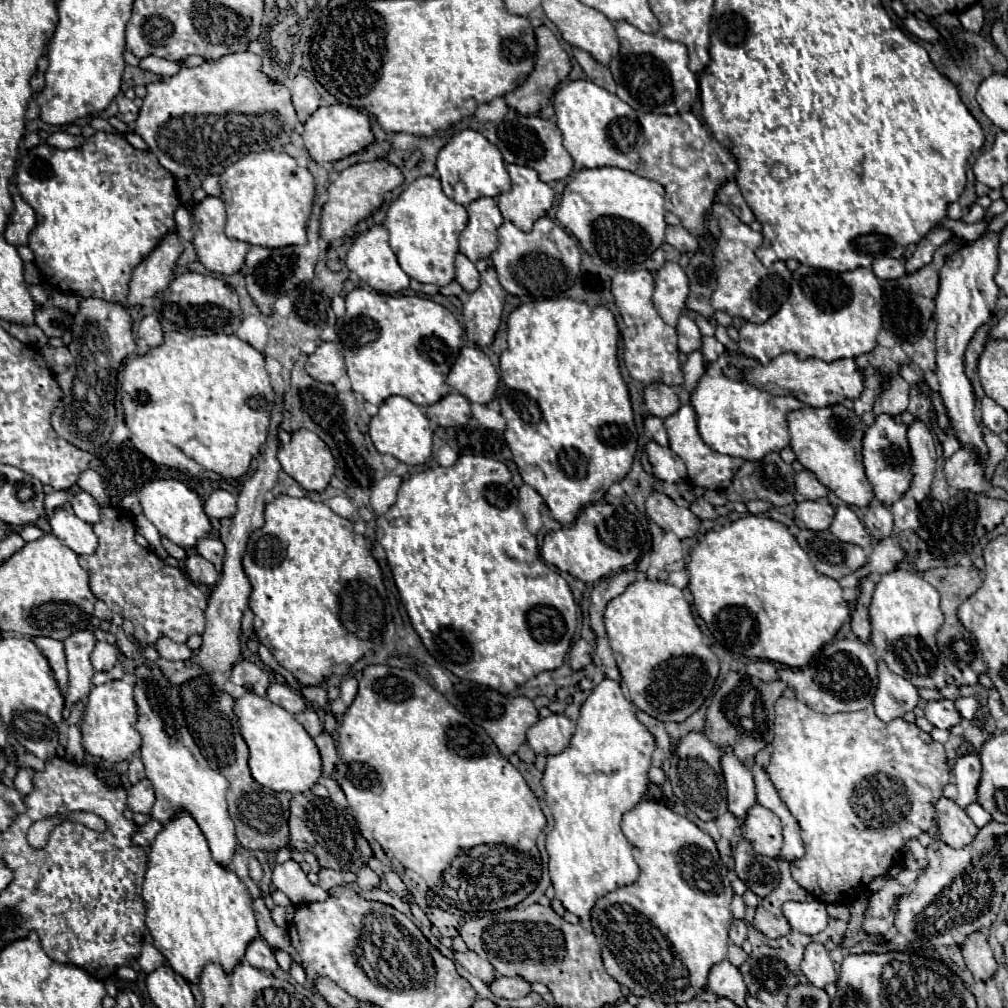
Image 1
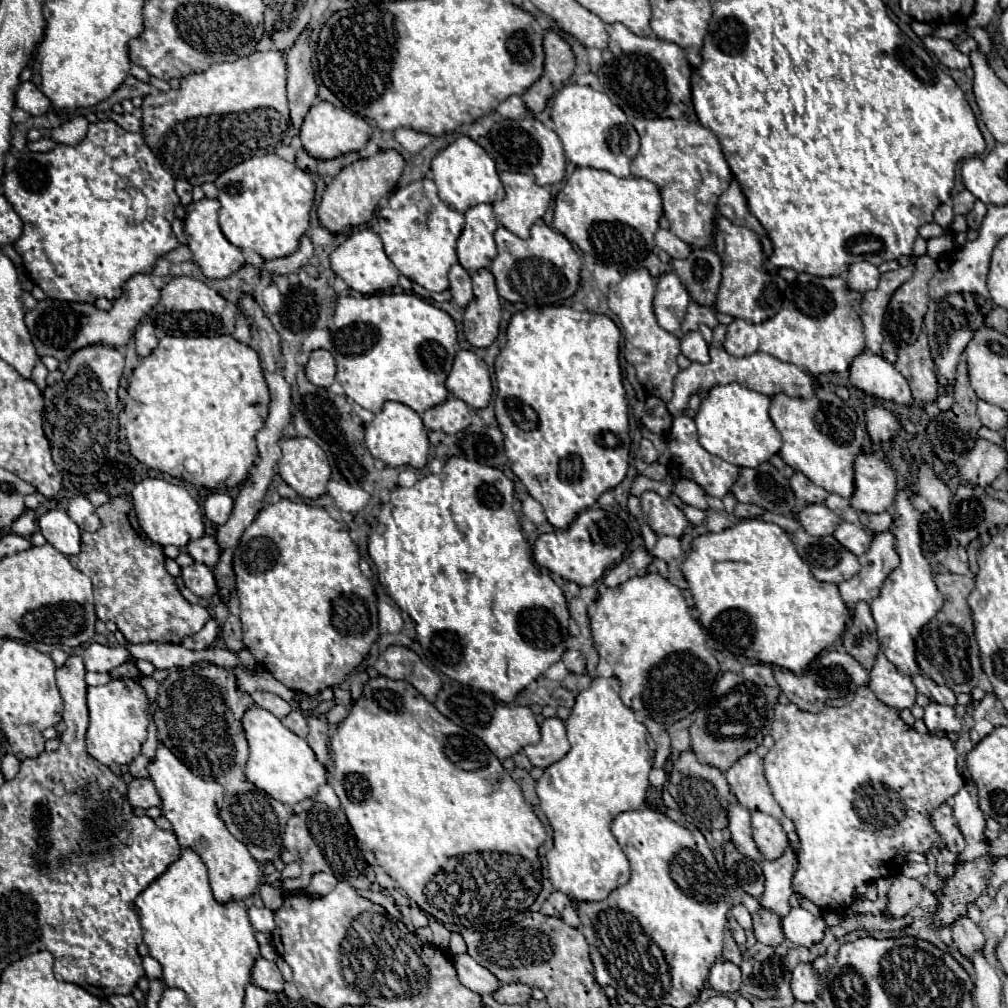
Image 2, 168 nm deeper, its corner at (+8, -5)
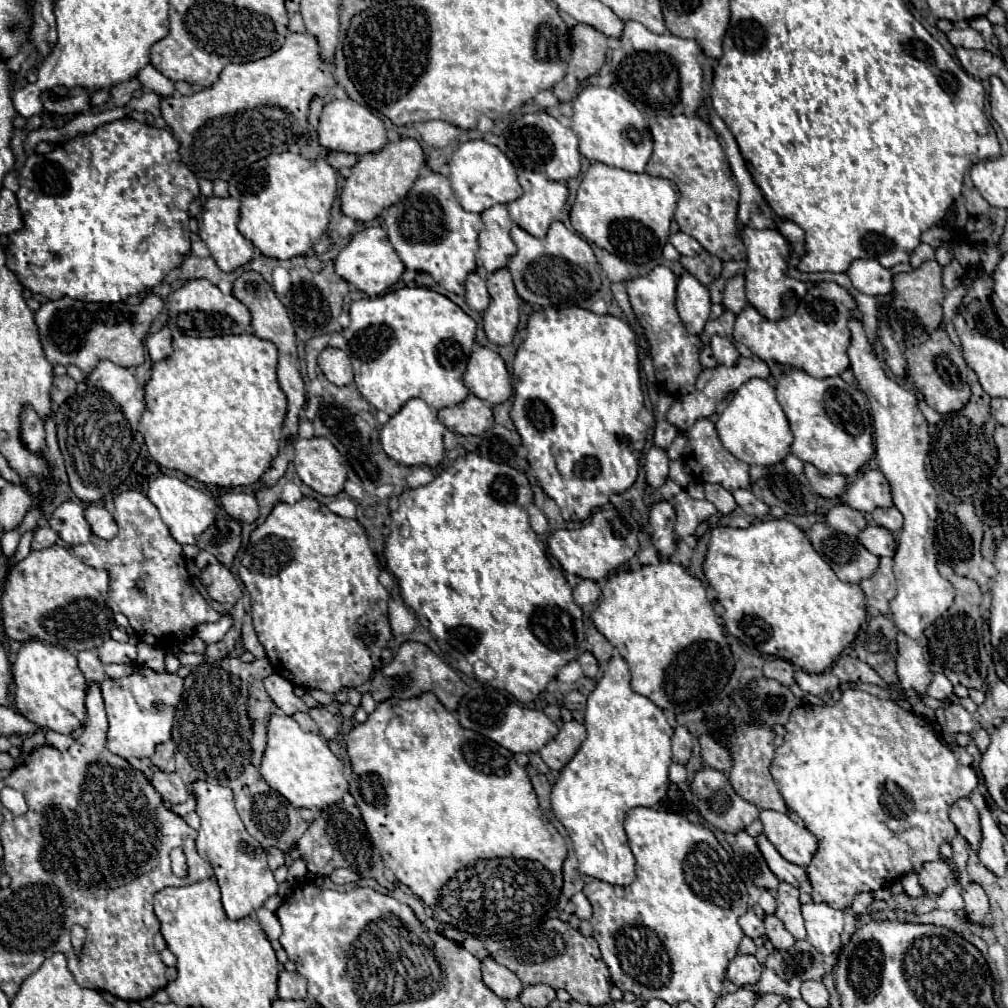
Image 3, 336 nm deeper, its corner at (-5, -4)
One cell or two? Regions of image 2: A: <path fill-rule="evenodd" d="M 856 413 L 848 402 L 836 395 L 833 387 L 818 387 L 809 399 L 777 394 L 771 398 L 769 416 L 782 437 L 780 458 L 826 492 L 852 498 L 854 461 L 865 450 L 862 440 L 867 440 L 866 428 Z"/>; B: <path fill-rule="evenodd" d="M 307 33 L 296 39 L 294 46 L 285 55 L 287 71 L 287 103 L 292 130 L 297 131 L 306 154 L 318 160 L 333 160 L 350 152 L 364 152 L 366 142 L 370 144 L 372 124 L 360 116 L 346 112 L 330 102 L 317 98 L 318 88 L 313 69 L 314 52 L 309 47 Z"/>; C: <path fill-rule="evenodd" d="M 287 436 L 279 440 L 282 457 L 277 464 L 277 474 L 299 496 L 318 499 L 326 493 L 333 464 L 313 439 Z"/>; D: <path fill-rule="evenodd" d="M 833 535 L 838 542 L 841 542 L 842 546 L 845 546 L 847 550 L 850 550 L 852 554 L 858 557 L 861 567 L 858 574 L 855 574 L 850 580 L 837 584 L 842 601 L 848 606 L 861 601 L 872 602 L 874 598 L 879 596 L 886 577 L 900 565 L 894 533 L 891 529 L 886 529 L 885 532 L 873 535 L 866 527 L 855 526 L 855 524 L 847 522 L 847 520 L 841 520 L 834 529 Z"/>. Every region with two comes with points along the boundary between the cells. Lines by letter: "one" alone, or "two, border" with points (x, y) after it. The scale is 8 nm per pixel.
A: one
B: two, border (317, 99), (307, 111), (297, 131)
C: one
D: two, border (873, 535), (867, 549), (857, 556)

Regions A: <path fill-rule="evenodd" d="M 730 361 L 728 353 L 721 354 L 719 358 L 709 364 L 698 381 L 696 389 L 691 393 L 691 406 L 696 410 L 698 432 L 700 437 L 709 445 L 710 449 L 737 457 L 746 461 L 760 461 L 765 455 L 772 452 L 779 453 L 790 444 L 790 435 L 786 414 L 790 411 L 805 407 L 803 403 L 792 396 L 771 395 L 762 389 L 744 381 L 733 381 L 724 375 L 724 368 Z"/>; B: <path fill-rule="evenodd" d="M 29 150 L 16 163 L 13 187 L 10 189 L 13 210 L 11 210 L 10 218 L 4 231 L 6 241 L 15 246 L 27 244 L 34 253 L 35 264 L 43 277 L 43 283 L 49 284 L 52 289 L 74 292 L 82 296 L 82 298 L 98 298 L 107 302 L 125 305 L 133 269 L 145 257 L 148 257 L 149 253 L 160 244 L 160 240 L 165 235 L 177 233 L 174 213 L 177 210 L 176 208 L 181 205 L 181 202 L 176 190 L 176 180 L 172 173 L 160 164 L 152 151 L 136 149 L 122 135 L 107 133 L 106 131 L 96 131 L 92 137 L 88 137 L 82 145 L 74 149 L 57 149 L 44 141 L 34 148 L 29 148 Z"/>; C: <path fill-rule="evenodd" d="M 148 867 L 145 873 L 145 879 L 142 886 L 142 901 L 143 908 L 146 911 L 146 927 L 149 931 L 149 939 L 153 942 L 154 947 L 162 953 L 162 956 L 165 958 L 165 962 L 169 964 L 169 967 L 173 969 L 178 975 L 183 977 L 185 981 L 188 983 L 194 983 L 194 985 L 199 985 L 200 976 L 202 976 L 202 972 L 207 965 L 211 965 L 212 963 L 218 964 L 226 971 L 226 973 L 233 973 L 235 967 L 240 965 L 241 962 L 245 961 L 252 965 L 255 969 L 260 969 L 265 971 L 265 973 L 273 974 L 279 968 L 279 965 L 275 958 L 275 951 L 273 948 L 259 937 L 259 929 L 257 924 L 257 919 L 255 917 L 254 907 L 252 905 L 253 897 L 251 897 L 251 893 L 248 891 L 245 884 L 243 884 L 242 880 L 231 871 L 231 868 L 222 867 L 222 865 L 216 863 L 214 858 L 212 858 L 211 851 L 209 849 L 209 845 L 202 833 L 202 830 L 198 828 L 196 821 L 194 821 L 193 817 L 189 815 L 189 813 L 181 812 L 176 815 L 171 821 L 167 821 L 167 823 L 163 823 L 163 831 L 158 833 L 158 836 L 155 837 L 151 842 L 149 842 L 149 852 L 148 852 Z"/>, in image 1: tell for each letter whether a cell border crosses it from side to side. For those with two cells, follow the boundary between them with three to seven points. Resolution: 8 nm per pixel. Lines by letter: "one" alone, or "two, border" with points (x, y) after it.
A: one
B: two, border (13, 185), (21, 198), (34, 211), (35, 225), (27, 235), (27, 243)
C: two, border (258, 936), (247, 946), (242, 957), (244, 960)

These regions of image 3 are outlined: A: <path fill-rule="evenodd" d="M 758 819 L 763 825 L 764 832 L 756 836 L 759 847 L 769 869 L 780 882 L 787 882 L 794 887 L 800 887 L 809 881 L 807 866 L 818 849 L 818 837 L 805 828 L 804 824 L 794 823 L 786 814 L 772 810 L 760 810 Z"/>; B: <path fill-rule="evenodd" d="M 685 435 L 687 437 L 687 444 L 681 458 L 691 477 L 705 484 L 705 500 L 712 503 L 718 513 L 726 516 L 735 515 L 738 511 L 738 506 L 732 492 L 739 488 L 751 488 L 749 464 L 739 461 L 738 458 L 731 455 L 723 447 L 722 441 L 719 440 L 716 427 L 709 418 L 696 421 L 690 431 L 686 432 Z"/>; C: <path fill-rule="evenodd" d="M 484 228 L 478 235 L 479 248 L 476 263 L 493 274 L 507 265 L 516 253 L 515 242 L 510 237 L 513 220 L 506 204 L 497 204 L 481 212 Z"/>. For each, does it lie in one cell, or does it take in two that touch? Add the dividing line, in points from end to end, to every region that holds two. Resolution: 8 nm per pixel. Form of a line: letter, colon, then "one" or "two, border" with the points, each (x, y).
A: two, border (763, 833), (784, 858), (805, 868)
B: two, border (705, 484), (707, 482), (717, 482), (731, 492)
C: one

